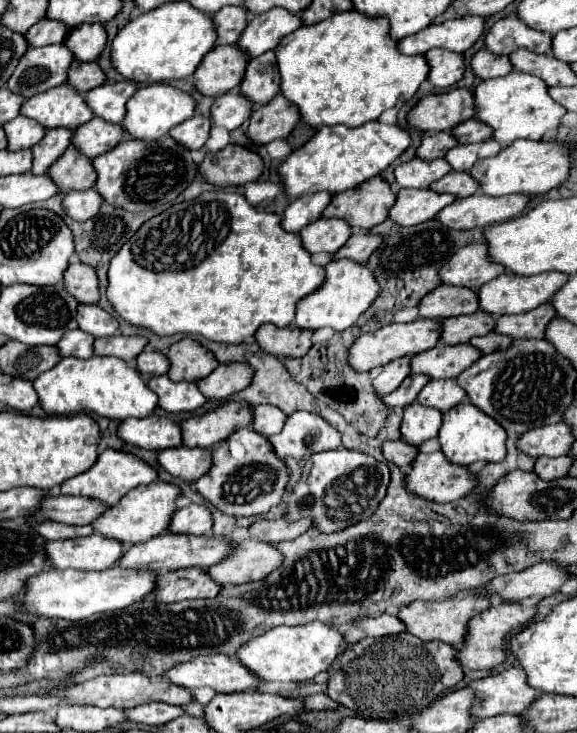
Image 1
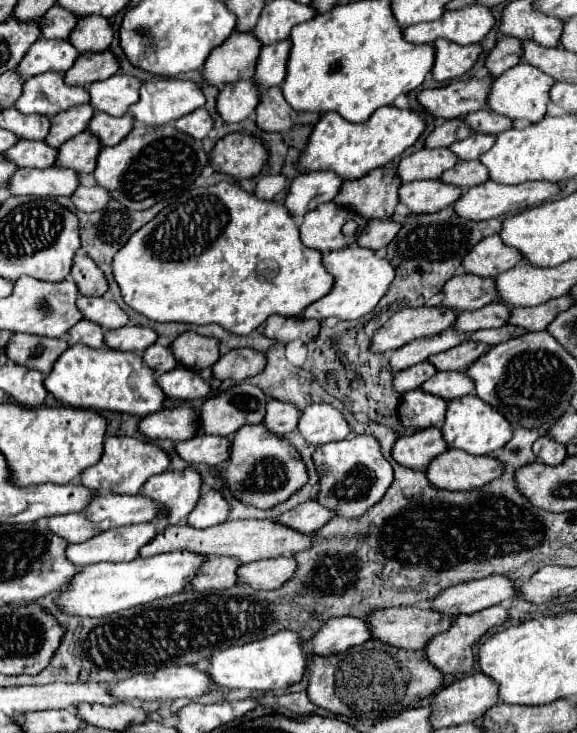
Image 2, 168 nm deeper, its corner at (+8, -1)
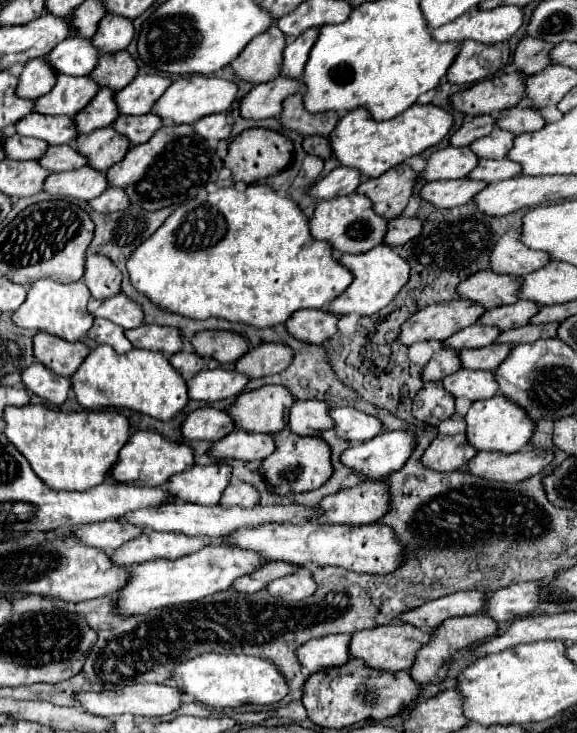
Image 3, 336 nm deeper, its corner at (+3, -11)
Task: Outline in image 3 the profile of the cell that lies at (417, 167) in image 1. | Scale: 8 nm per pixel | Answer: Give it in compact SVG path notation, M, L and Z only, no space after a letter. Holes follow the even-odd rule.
M447 146L443 150L437 150L431 154L425 170L419 174L419 178L425 178L429 182L433 180L451 180L451 178L465 178L479 158L471 148L455 148Z

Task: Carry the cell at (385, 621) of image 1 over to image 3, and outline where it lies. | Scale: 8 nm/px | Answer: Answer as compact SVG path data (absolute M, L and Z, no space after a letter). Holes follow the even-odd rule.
M331 634L323 638L315 638L297 648L297 660L309 672L319 672L325 668L343 666L349 660L349 634Z

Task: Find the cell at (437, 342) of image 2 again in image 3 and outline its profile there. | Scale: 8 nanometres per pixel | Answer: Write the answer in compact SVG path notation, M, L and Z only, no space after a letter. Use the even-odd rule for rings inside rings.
M471 324L459 332L455 332L449 340L445 340L443 344L445 346L451 346L451 348L459 348L459 350L465 350L465 348L483 348L483 346L489 346L497 340L501 332L495 328L495 326L483 326L483 324Z

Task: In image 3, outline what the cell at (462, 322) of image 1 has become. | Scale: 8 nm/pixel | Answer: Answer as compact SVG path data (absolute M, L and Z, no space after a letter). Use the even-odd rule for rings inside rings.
M519 300L511 306L499 306L485 310L485 314L479 318L481 324L487 326L497 326L499 330L509 330L509 328L519 328L529 324L531 316L535 316L539 310L539 304L531 300Z

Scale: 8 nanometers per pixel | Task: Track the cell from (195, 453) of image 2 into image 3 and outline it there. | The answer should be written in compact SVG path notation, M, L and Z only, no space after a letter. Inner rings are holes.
M235 430L223 440L215 442L211 448L211 456L217 462L229 460L229 458L239 458L239 460L255 460L263 462L271 452L275 450L275 440L273 434L257 434L257 432L243 432Z

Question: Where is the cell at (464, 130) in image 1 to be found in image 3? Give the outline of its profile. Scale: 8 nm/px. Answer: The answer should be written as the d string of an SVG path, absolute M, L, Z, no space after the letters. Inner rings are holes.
M517 104L497 114L497 126L519 136L523 132L535 132L537 128L543 128L545 118L541 116L539 110L527 108L527 104Z

